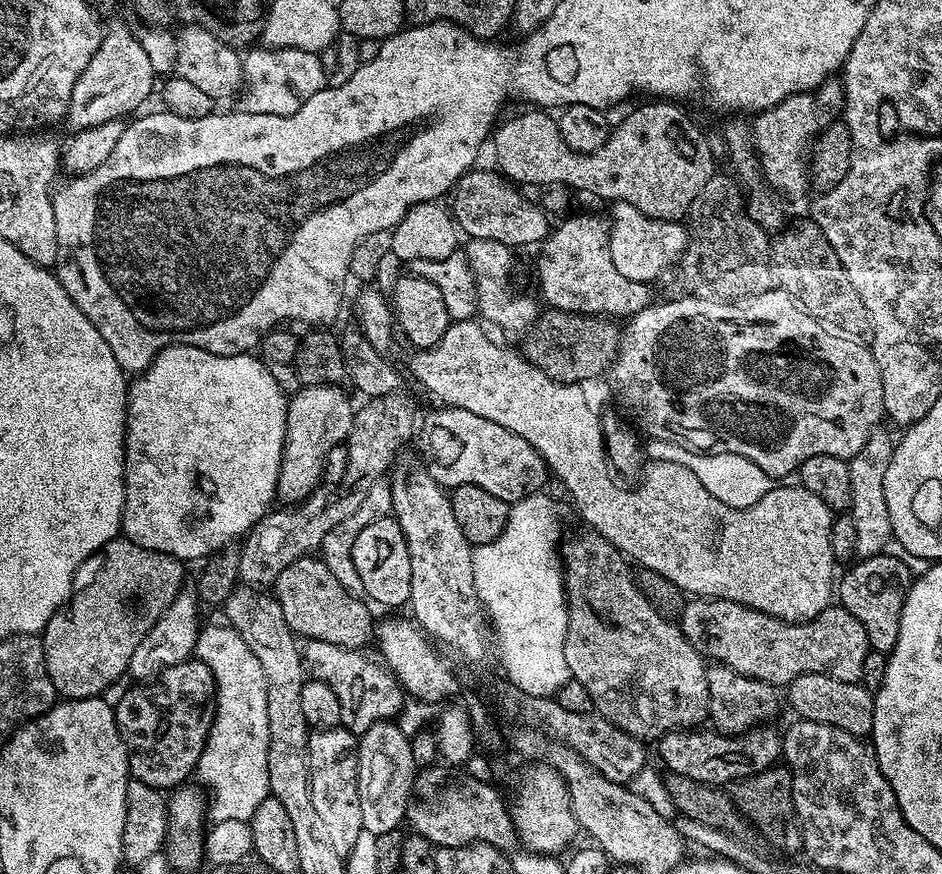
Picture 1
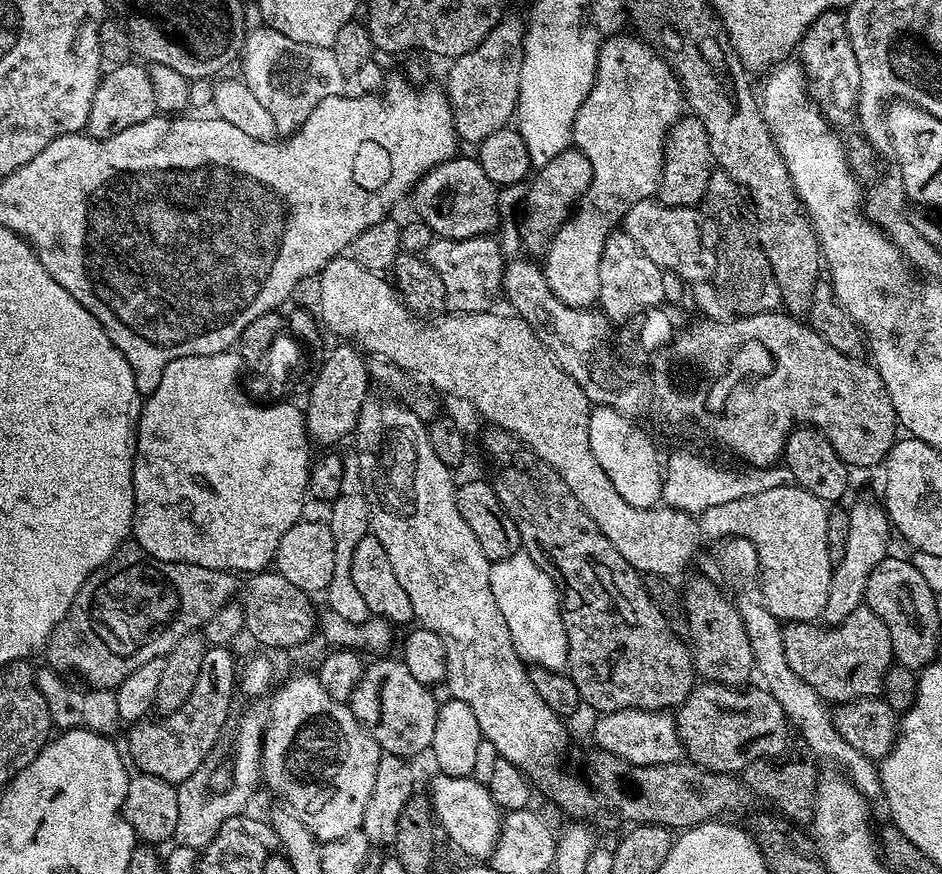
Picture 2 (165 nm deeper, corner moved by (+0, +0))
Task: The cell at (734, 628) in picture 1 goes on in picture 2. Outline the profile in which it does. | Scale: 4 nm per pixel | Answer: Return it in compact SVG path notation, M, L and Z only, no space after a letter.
M867 606L856 608L841 624L821 626L816 622L792 622L783 629L784 653L786 662L790 662L790 670L802 678L818 695L828 702L861 700L863 696L880 696L883 678L889 667L894 663L892 655L892 639L888 628Z

